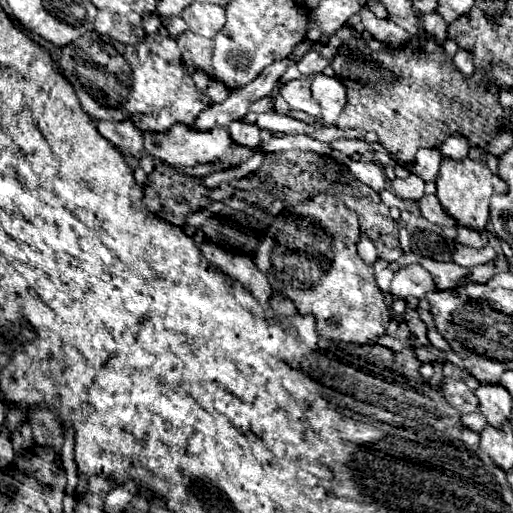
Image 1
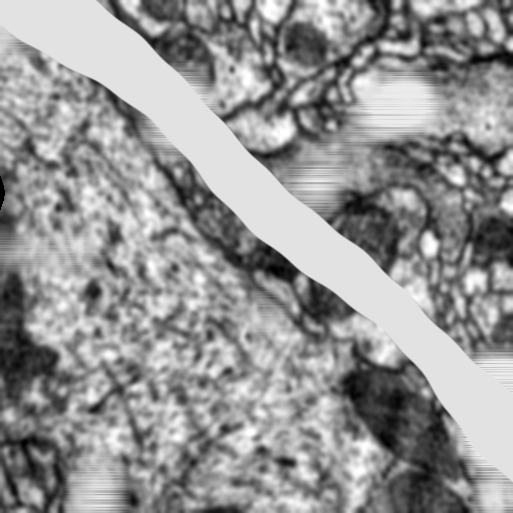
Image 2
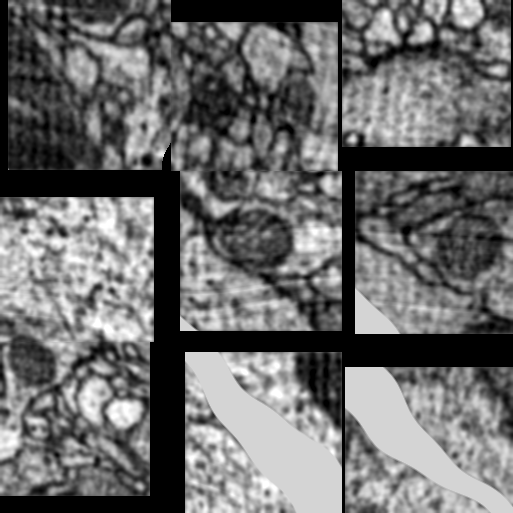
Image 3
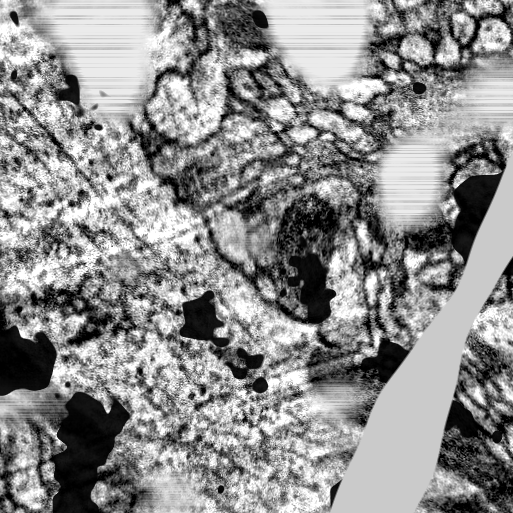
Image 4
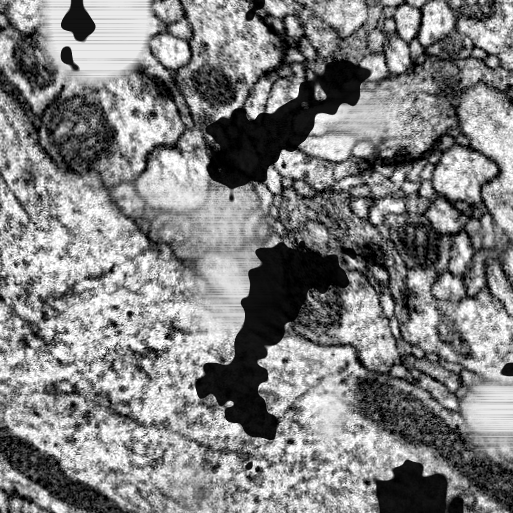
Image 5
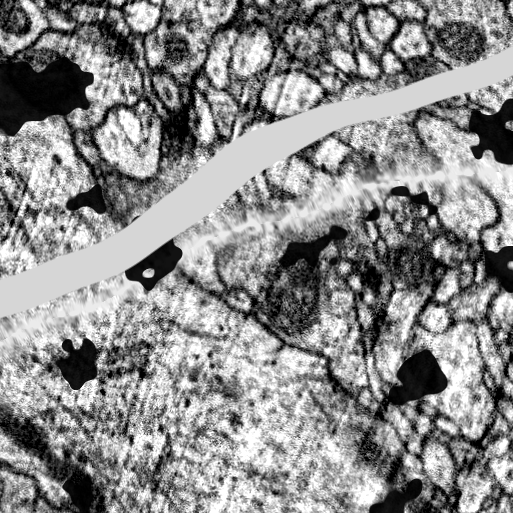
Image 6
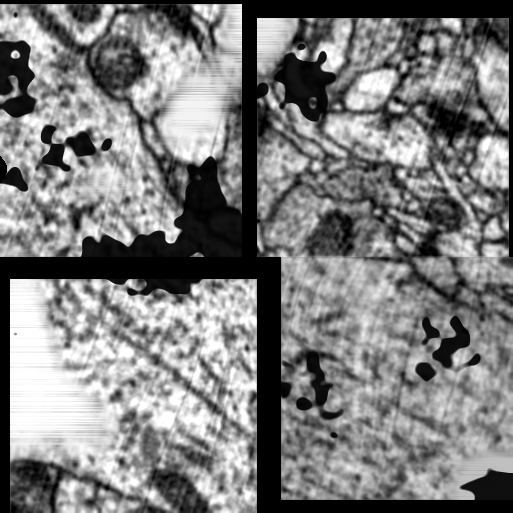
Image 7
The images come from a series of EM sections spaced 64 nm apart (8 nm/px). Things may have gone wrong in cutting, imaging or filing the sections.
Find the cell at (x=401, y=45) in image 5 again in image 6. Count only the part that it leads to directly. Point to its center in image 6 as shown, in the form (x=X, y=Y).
(x=369, y=69)

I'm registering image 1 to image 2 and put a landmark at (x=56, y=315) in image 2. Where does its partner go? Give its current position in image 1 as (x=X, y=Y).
(x=19, y=290)

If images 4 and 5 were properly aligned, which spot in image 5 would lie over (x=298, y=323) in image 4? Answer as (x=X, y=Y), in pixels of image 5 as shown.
(x=328, y=351)

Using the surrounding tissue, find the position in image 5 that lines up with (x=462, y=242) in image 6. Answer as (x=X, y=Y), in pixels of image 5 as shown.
(x=462, y=203)

